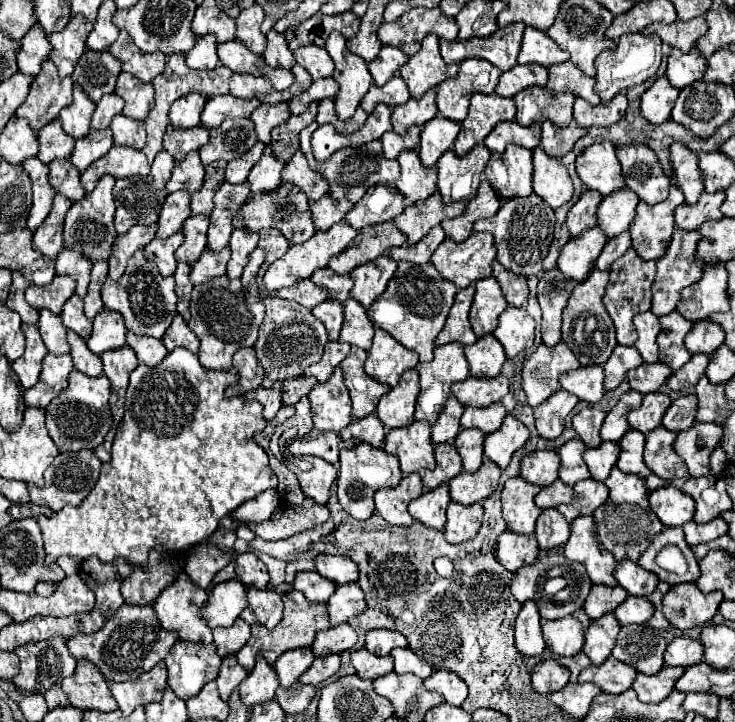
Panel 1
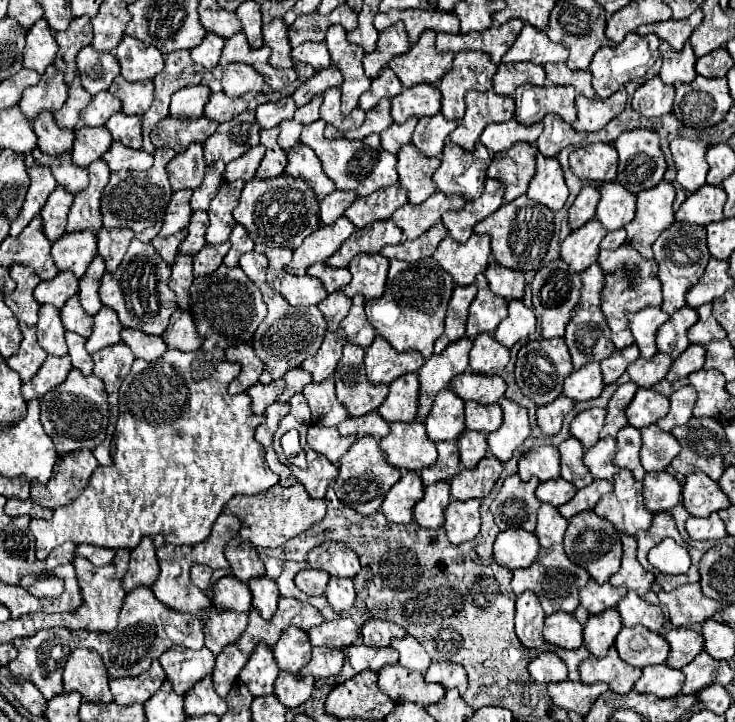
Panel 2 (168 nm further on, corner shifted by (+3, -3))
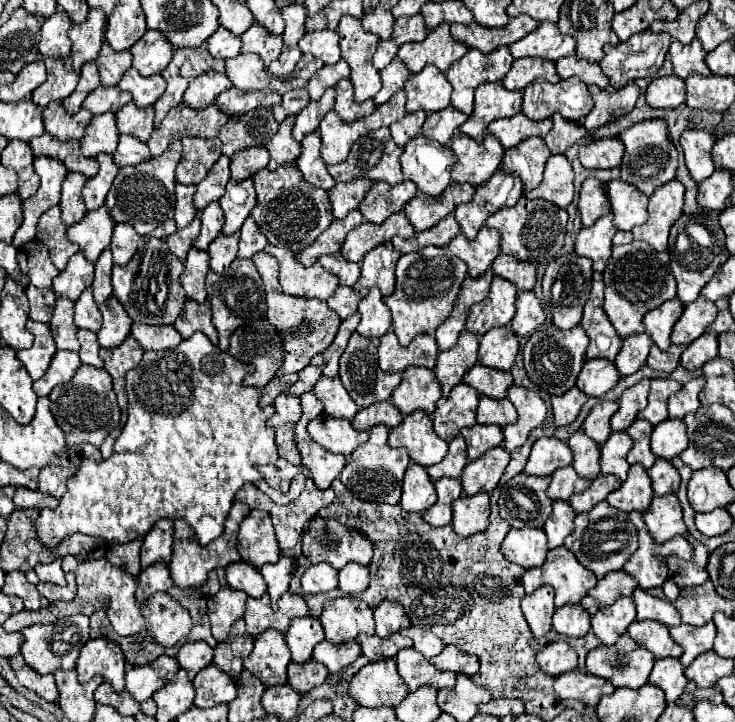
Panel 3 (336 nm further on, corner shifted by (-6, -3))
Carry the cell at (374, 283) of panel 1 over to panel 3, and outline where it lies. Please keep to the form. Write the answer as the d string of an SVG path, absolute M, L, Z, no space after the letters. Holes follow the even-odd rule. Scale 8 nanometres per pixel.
M391 241L375 247L371 253L367 253L363 257L361 277L353 285L353 289L361 291L361 289L379 287L383 297L391 295L395 289L395 265L397 265L399 257L401 257L401 253L395 251Z

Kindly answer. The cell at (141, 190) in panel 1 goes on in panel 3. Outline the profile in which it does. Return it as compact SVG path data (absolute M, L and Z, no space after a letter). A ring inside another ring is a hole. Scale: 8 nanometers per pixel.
M175 139L165 153L151 157L135 167L119 169L111 191L107 193L105 205L109 207L115 223L131 223L139 235L151 233L157 225L173 219L175 207L175 167L181 159L181 141Z

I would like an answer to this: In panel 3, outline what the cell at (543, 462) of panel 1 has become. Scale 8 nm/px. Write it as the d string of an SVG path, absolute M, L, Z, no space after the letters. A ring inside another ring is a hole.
M541 437L533 443L529 461L525 465L525 473L529 475L551 475L559 467L567 467L573 461L573 453L565 441L555 437Z

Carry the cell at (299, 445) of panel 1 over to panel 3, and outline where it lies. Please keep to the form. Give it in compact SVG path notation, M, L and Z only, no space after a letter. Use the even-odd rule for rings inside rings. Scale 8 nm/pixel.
M325 415L313 419L307 425L307 431L315 443L323 445L331 453L341 453L345 457L349 457L359 445L363 445L369 439L367 431L353 429L349 419L325 417Z

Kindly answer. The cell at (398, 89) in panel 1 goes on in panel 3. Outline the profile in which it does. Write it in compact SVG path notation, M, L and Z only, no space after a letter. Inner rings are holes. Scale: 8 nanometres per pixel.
M397 57L393 59L391 65L387 65L387 69L381 71L381 79L383 79L383 87L381 91L373 97L373 101L377 105L383 105L393 93L397 93L399 89L403 89L403 83L409 79L409 69L403 65L403 61L399 61Z

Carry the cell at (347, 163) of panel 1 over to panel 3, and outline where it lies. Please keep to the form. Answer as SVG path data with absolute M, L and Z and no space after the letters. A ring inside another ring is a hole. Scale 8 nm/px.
M381 127L381 129L369 131L367 135L361 135L357 143L351 147L347 159L337 165L329 165L327 169L335 181L351 181L355 177L367 177L371 181L387 181L391 185L397 185L399 181L403 181L399 157L401 157L401 147L397 147L395 141L391 139L389 127Z

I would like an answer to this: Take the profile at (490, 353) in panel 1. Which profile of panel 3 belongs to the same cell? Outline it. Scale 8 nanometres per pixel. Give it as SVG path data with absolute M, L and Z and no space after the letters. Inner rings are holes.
M503 325L503 327L495 327L495 329L487 331L481 337L479 359L487 367L511 371L517 351L519 351L517 335L511 331L509 325Z

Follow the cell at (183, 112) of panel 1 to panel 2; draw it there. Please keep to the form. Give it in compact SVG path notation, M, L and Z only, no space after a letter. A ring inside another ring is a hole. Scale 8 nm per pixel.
M192 85L180 89L172 95L170 115L174 115L174 119L194 119L202 115L208 99L210 99L210 89L206 85Z

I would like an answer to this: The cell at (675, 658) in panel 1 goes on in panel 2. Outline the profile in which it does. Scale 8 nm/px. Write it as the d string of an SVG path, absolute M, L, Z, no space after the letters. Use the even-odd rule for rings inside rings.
M672 629L666 633L666 641L670 643L670 655L666 665L672 669L682 669L682 663L690 663L702 651L702 635L692 629Z

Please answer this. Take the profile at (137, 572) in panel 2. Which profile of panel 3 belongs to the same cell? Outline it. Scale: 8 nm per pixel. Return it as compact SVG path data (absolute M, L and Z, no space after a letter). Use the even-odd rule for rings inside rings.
M161 519L145 535L141 547L141 565L149 567L157 561L171 561L171 543L173 543L173 519Z

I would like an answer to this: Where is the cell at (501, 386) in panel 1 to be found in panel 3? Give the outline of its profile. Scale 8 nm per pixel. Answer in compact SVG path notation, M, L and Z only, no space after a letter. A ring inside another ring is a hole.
M481 363L471 367L471 371L467 371L463 381L467 385L471 385L473 389L477 389L481 395L487 395L487 397L493 397L493 399L503 399L507 395L509 385L513 383L511 373L485 367Z

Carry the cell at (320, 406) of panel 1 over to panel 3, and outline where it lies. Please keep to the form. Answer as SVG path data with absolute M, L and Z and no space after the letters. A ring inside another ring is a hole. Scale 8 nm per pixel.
M321 375L315 383L313 393L323 401L327 415L337 415L345 419L353 419L359 411L355 401L349 397L347 389L341 385L339 377L325 377Z

